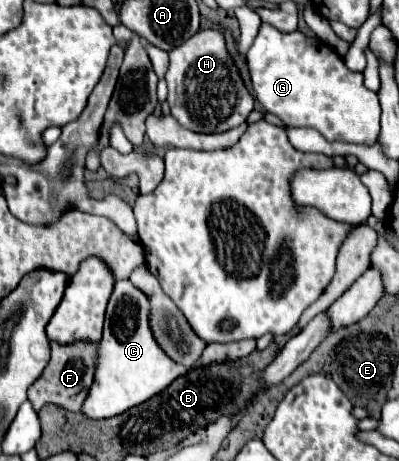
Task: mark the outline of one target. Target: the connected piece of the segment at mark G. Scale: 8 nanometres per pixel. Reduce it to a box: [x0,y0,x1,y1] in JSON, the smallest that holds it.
[248,23,380,145]

